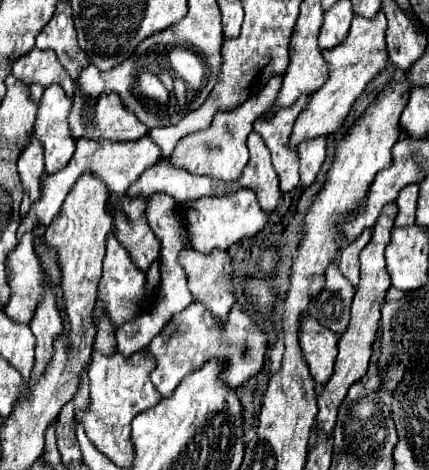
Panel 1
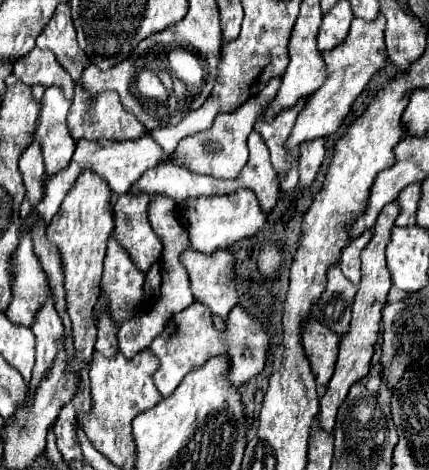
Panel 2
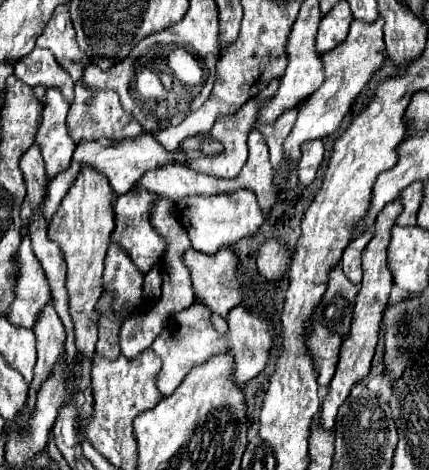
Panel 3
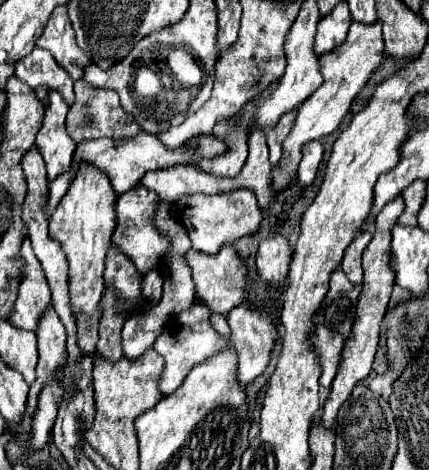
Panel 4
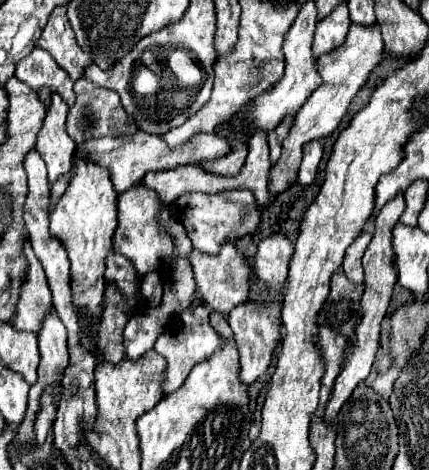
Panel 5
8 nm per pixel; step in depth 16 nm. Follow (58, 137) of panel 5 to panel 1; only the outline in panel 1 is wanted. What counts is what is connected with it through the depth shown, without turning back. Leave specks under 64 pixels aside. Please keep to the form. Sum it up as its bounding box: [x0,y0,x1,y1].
[34,84,74,172]

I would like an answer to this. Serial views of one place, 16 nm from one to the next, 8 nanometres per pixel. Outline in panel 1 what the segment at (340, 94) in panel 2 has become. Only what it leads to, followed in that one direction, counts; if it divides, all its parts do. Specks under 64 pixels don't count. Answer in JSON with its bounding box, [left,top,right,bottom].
[290,10,388,146]

